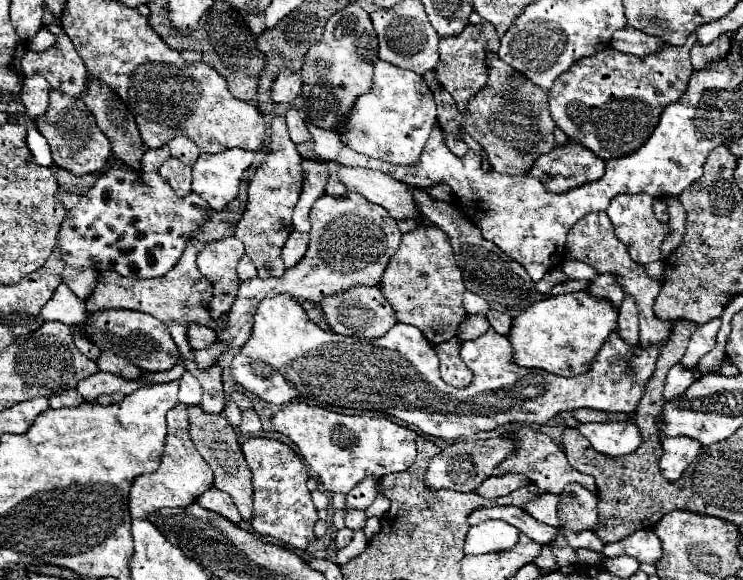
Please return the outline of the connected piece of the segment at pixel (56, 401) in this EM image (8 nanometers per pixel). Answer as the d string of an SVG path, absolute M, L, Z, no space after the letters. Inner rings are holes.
M66 390L50 398L50 408L74 408L80 404L84 404L84 398L78 394L78 390Z

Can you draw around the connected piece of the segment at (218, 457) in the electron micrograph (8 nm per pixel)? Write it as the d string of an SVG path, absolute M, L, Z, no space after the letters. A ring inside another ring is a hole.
M188 406L188 420L190 420L190 438L194 440L196 450L202 454L202 458L208 462L208 466L214 472L214 486L218 490L228 492L242 518L250 520L252 518L252 484L250 484L252 474L240 450L234 428L222 414L206 414L200 406Z

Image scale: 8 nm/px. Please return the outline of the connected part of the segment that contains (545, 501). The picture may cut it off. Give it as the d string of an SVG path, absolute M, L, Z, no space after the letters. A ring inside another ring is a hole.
M544 494L544 496L540 496L540 500L530 502L526 506L526 510L538 522L544 522L550 526L560 526L560 520L556 516L556 510L558 510L556 506L558 506L558 496L556 494Z

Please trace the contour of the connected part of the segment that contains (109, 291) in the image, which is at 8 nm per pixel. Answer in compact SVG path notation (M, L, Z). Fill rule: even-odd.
M188 244L174 270L170 270L162 278L152 278L152 280L132 280L116 272L102 272L92 296L86 300L86 310L94 312L104 308L128 308L128 310L152 314L154 318L158 318L168 326L182 356L182 350L192 350L188 344L188 326L212 324L212 316L208 314L208 306L206 306L208 302L212 302L212 284L204 280L204 276L200 274L196 266L196 256L198 256L196 246Z

